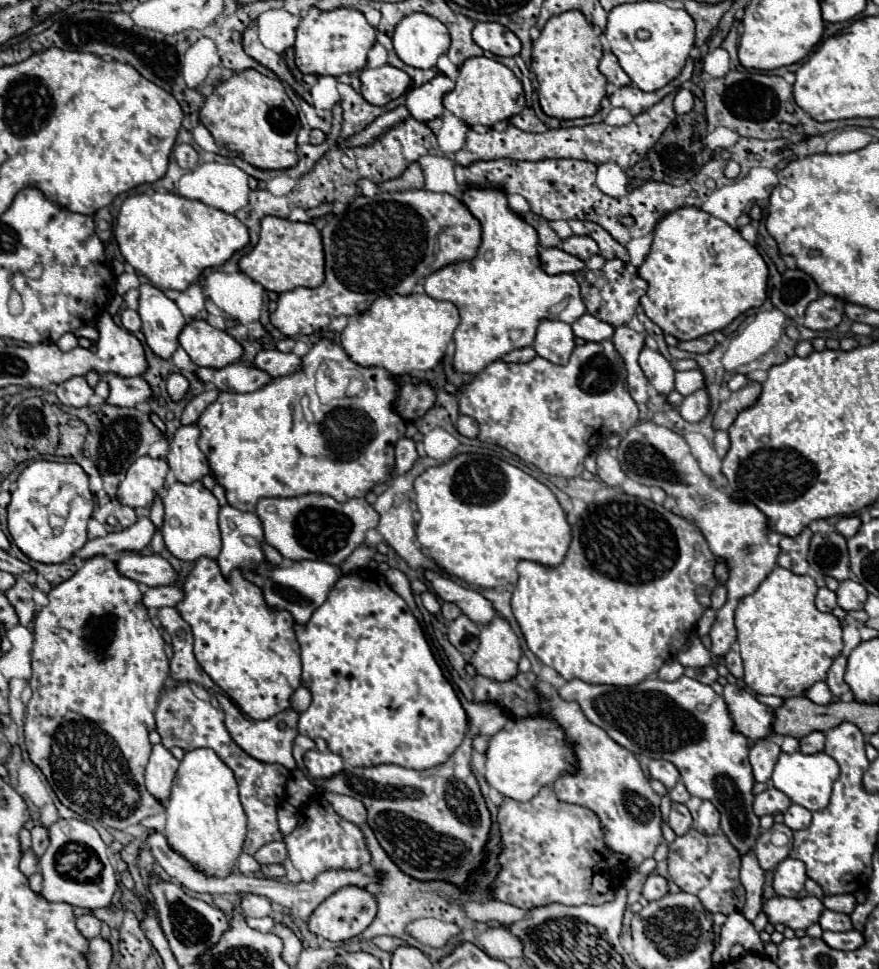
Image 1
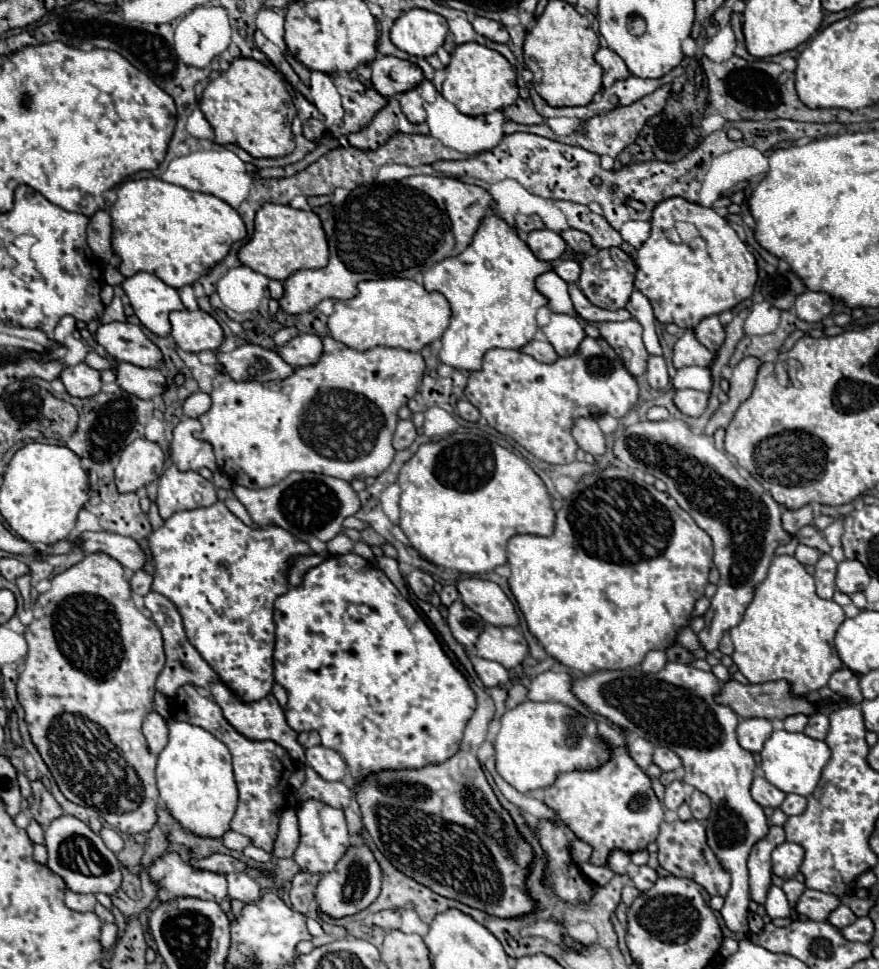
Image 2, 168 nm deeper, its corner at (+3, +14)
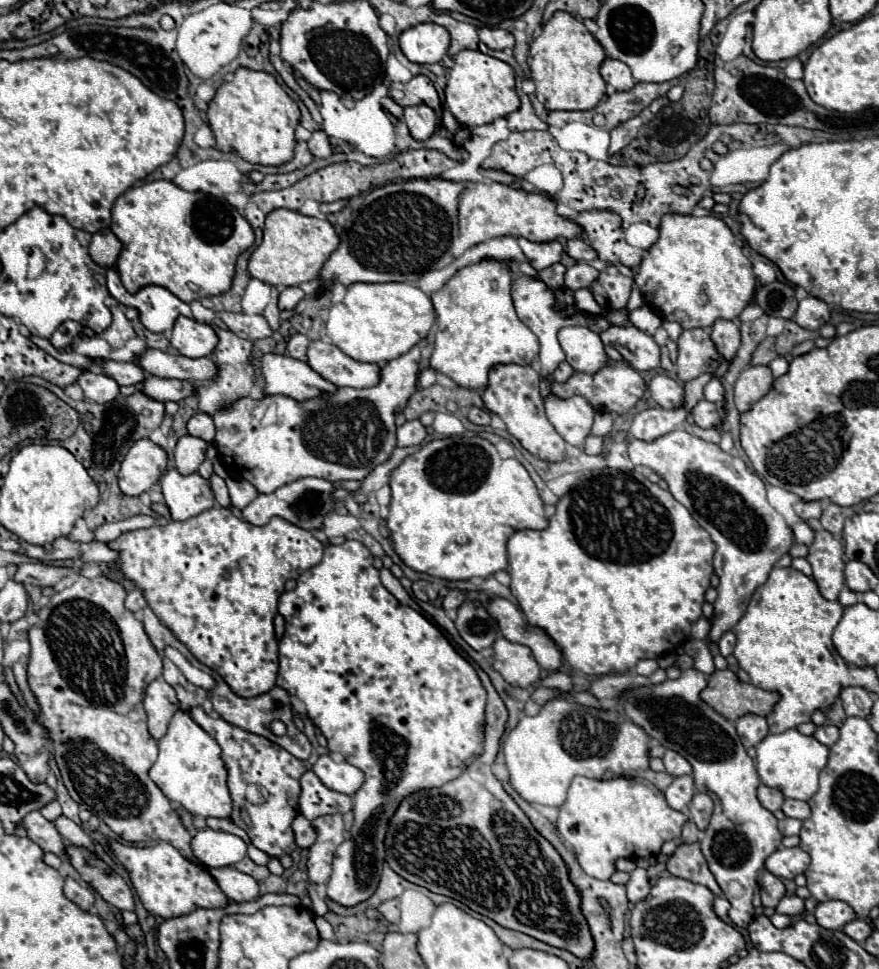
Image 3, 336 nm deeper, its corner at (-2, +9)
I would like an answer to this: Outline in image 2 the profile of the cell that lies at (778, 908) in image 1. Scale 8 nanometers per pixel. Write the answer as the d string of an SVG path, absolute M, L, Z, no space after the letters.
M806 888L804 894L800 896L800 902L798 902L798 914L804 914L806 918L810 920L816 920L816 922L824 922L828 920L830 912L840 906L840 900L838 896L834 894L824 894L824 892L818 892L818 890L810 890Z

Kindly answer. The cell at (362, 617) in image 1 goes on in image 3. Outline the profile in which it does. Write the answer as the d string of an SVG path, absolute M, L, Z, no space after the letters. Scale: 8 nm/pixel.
M345 541L343 545L329 545L325 547L325 555L323 561L311 569L307 569L305 573L301 573L301 577L297 579L297 587L289 593L283 593L279 597L279 613L285 619L285 635L279 643L279 673L277 673L277 685L281 689L285 689L289 695L299 697L305 707L307 707L307 715L309 719L315 723L315 727L321 729L321 733L327 739L327 747L329 751L337 751L345 757L347 763L359 767L365 775L365 781L361 785L361 789L353 795L353 813L355 813L355 823L349 831L349 839L345 839L335 853L333 859L333 875L327 883L327 897L333 899L335 903L343 905L343 907L355 907L363 901L367 901L377 885L379 885L379 873L383 869L385 863L385 847L383 847L383 839L385 839L385 831L387 831L387 821L391 819L391 815L395 813L397 805L401 803L403 797L407 797L413 791L419 789L431 789L431 787L439 787L455 777L459 777L459 773L465 769L465 765L469 765L473 759L477 759L483 753L483 725L485 725L485 699L487 693L473 669L473 665L469 661L465 661L455 649L453 645L447 641L447 637L429 621L425 619L421 613L417 613L415 609L401 605L381 583L379 579L379 571L373 567L371 563L371 553L369 549L359 543L359 541Z

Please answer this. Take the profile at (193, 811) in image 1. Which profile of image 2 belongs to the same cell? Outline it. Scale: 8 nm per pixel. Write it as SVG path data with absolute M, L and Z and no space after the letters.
M170 718L168 730L168 744L158 754L156 762L156 784L160 798L164 800L170 814L188 832L220 838L230 828L230 820L234 818L234 808L238 804L232 756L218 738L200 726Z

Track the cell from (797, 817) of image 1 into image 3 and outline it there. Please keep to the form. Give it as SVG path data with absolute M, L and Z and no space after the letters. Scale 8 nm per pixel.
M785 799L783 803L783 813L787 817L795 817L795 819L807 819L811 815L811 809L807 805L807 801L799 801L799 799Z

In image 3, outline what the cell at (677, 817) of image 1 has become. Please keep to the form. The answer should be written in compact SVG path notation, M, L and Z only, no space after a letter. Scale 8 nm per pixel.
M683 775L683 777L675 777L673 783L663 791L669 807L677 809L677 811L683 811L691 797L695 795L695 787L693 787L693 777L691 775Z

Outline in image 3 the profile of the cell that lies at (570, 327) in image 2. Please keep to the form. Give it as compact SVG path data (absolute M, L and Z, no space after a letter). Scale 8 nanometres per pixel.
M563 327L557 337L575 371L595 373L607 361L599 335L587 327Z

